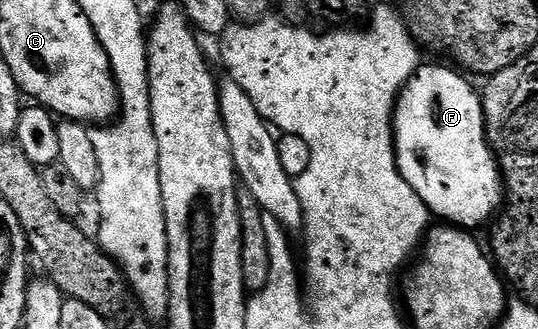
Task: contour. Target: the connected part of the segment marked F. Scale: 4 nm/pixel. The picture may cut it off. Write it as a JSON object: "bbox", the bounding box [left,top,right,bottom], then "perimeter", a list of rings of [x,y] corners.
{"bbox":[393,66,503,229],"perimeter":[[[418,66],[416,75],[401,90],[397,106],[393,108],[393,147],[397,151],[397,168],[403,181],[419,193],[430,212],[446,224],[474,229],[485,222],[488,224],[498,214],[503,203],[503,180],[485,135],[481,95],[473,92],[472,85],[460,70],[449,67]]]}

